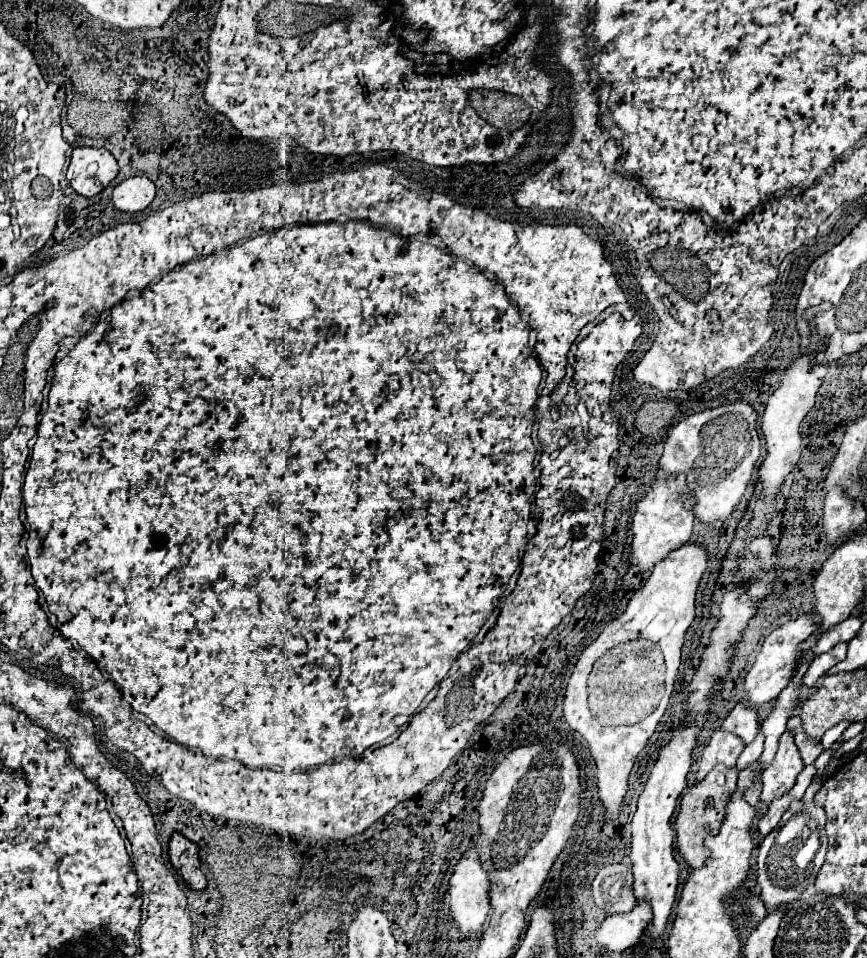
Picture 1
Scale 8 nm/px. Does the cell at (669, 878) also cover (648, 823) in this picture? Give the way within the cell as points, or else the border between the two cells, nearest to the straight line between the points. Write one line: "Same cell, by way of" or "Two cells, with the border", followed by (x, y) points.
Same cell, by way of (665, 879)

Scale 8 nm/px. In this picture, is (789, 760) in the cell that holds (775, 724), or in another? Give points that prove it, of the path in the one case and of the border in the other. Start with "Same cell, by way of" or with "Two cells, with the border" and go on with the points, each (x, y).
Two cells, with the border (760, 770), (766, 768), (772, 762), (778, 750), (781, 734), (786, 729)

